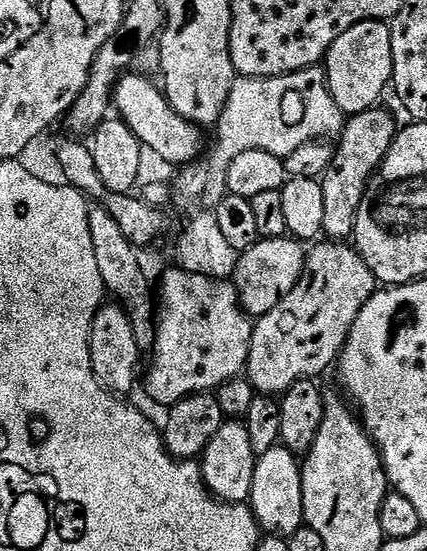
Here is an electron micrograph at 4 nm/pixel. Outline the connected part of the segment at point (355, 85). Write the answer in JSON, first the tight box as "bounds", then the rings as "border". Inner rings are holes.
{"bounds":[325,19,393,117],"border":[[[366,19],[355,23],[348,31],[341,33],[327,50],[325,60],[327,88],[333,93],[333,101],[350,117],[365,113],[380,102],[383,90],[392,86],[393,80],[393,37],[391,23],[382,19]]]}

